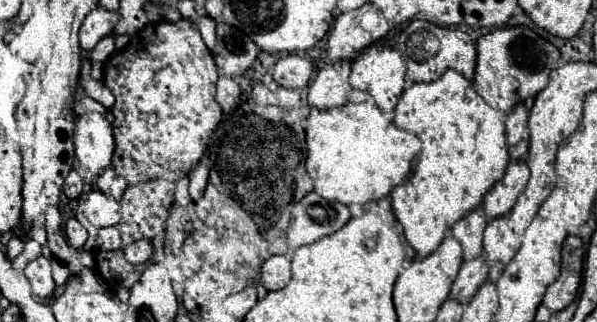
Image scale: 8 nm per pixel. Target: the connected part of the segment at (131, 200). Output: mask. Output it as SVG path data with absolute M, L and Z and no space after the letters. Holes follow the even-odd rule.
M149 180L143 184L131 184L125 194L119 198L119 204L123 204L121 208L121 220L119 228L123 232L123 242L131 244L135 240L149 240L153 246L153 254L151 254L151 262L161 260L163 256L163 238L165 238L165 228L167 228L167 210L173 202L173 192L175 192L175 182L169 180ZM133 220L145 220L143 224L137 224Z

